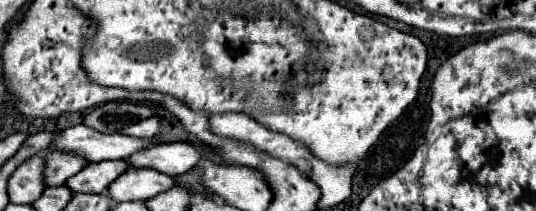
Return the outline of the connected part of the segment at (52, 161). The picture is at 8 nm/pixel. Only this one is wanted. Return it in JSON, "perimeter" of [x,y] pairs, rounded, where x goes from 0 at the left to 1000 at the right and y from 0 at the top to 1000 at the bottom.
{"perimeter":[[[88,720],[84,730],[84,796],[80,796],[80,863],[84,882],[114,882],[132,825],[144,825],[162,768],[155,749],[140,749],[140,730],[114,730],[114,720]]]}

